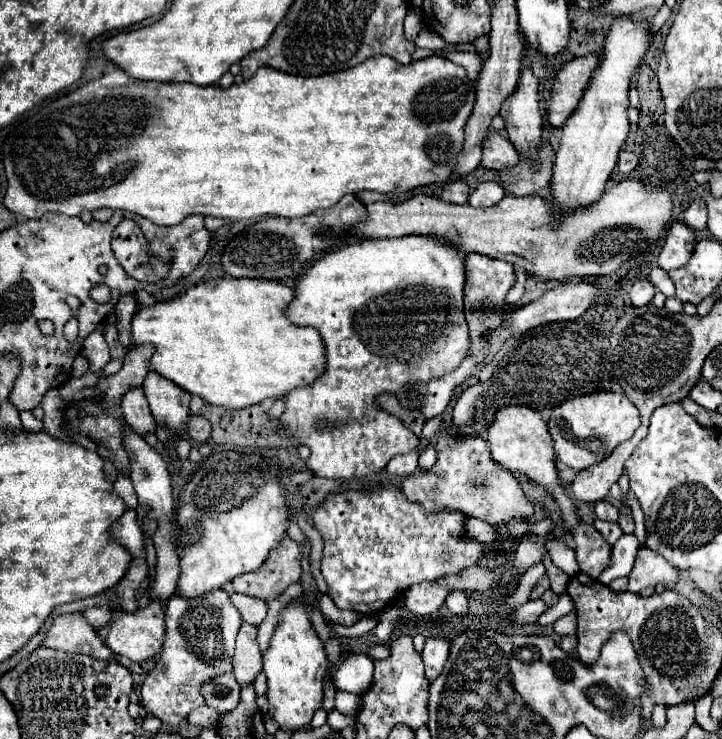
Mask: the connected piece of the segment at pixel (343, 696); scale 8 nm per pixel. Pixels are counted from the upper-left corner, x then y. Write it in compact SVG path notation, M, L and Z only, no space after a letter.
M336 691L336 709L354 719L360 709L360 695L352 695L348 691Z

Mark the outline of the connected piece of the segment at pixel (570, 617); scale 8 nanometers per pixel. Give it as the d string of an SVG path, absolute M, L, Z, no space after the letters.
M568 613L564 617L560 617L556 623L554 623L554 631L562 637L562 635L574 635L576 633L576 613Z

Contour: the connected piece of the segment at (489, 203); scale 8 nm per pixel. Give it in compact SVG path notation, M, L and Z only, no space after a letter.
M490 181L490 183L480 183L472 193L470 193L470 199L468 203L472 207L480 207L480 209L488 209L488 207L494 207L500 203L500 199L504 197L504 189Z

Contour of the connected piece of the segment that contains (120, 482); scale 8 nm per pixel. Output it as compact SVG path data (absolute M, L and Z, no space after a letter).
M118 473L118 479L116 479L116 483L114 483L114 491L126 501L128 507L138 509L138 499L136 499L136 493L134 493L134 489L132 489L132 483L130 483L128 475Z

